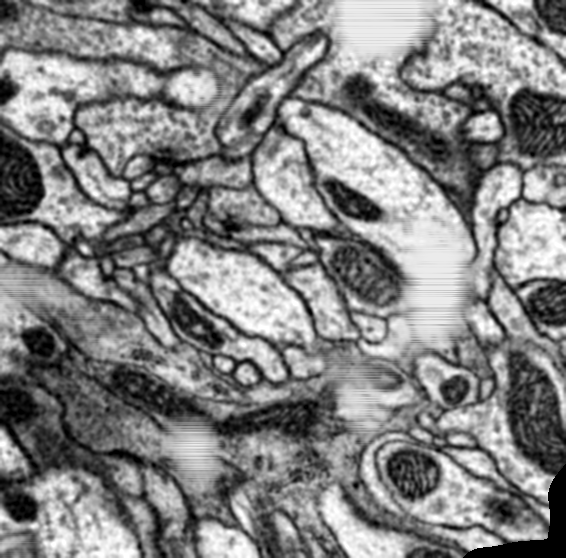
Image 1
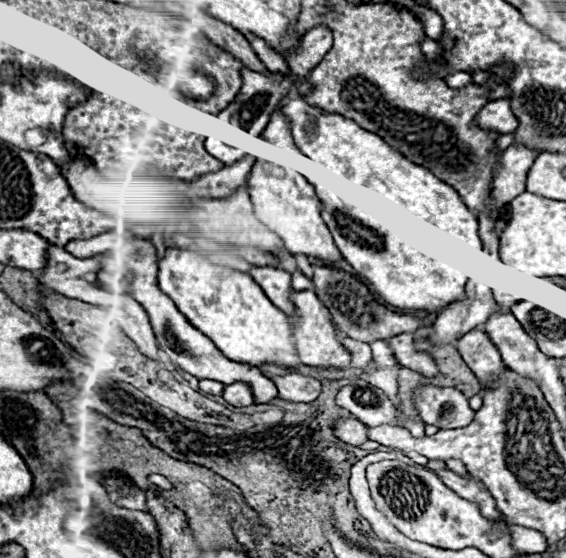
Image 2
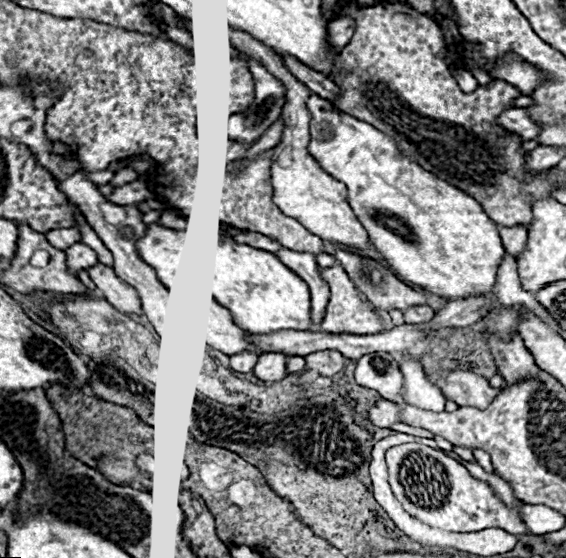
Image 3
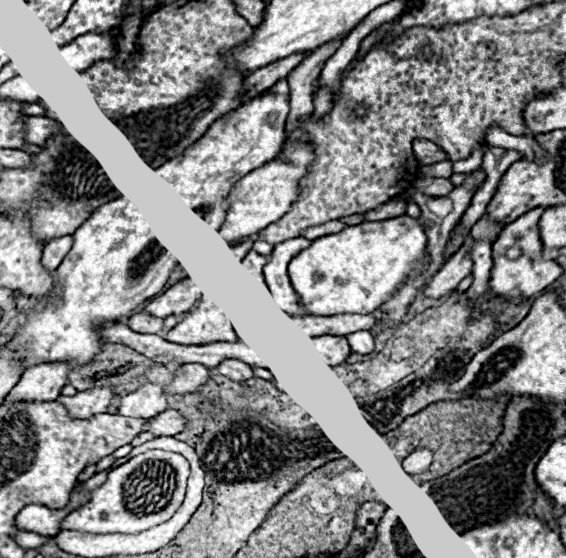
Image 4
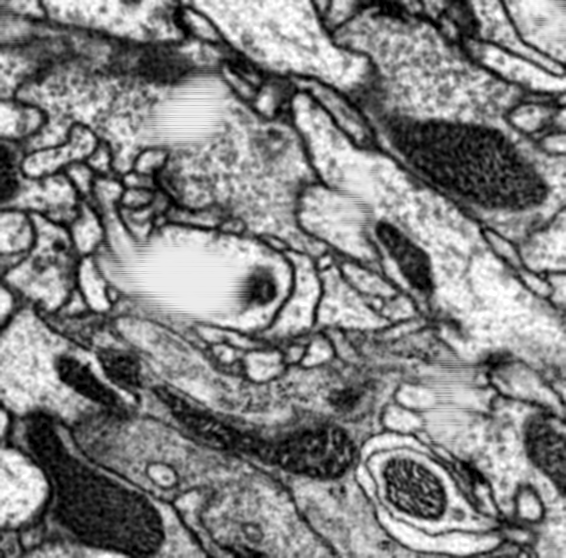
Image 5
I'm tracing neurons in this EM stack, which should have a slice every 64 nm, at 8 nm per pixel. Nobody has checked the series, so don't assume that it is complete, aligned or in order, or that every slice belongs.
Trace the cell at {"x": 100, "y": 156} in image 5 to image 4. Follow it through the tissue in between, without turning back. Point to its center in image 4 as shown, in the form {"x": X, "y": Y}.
{"x": 468, "y": 165}

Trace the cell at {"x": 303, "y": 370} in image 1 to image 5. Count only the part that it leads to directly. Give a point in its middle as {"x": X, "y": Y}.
{"x": 319, "y": 352}

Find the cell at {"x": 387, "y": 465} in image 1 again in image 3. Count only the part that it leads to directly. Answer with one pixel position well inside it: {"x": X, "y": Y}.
{"x": 471, "y": 506}

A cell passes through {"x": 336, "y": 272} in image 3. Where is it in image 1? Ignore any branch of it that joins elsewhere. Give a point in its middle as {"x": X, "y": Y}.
{"x": 329, "y": 312}

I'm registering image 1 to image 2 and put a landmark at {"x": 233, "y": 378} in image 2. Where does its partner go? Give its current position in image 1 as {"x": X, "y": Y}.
{"x": 243, "y": 353}

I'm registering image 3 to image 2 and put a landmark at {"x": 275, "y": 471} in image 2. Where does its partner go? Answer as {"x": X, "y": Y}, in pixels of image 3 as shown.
{"x": 296, "y": 455}

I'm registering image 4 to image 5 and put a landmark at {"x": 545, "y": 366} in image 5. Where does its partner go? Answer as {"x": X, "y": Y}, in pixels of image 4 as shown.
{"x": 4, "y": 378}

